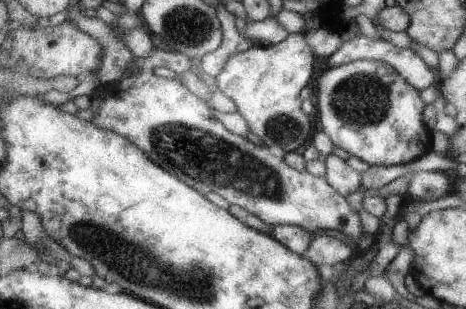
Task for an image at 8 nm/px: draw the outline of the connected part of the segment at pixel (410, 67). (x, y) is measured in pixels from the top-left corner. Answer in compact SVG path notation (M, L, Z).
M361 33L353 36L353 38L349 38L349 40L343 40L341 46L339 46L331 56L327 57L327 67L331 68L353 62L354 60L363 59L381 61L388 64L399 76L402 76L405 82L408 82L417 90L423 90L423 88L427 88L427 86L436 85L436 72L433 69L431 70L415 51L399 48L380 38L368 38Z

